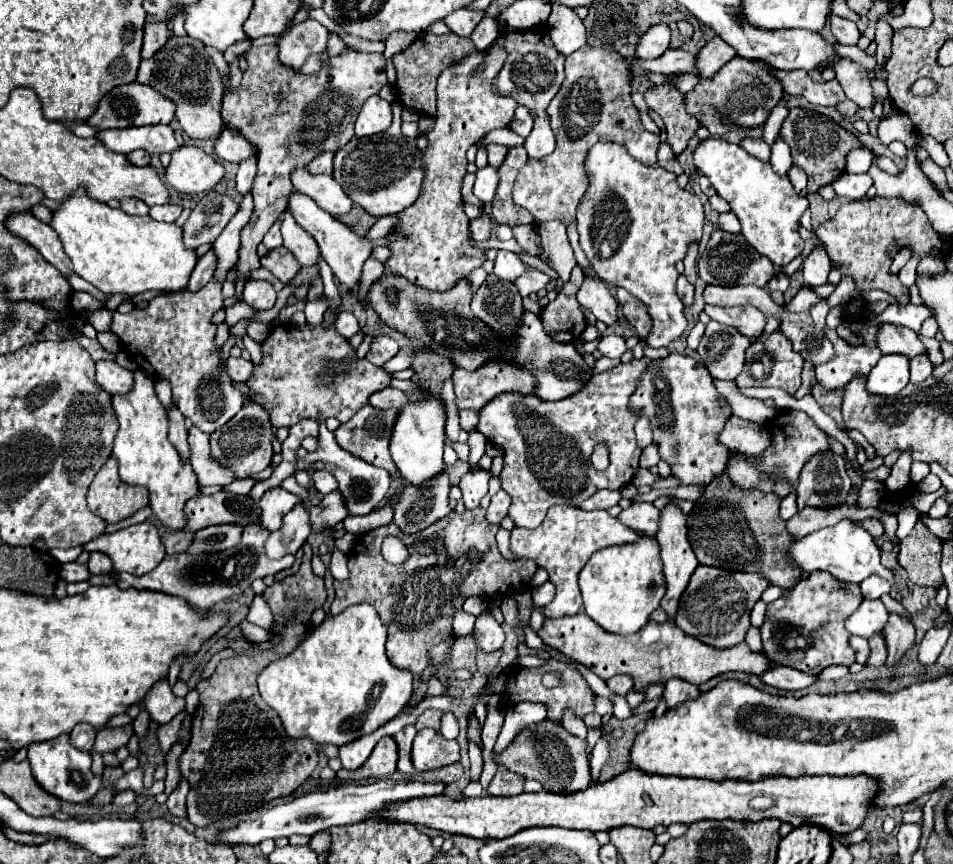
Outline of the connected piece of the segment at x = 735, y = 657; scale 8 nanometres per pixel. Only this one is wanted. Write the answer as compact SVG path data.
M579 613L561 619L547 619L539 631L539 637L549 647L587 665L603 681L611 679L613 675L629 675L633 679L635 691L645 691L649 685L665 683L671 677L679 677L693 685L701 685L727 671L763 675L771 667L767 655L753 653L745 643L739 643L731 649L711 649L709 645L703 645L701 641L695 641L695 637L683 633L673 621L665 621L665 623L647 621L647 625L639 629L639 633L623 637L599 629L599 625L591 621L591 617Z

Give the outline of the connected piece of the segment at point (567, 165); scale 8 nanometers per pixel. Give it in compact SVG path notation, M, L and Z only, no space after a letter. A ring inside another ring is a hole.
M583 45L565 59L565 81L547 107L551 129L557 137L557 147L543 159L529 159L517 173L513 185L513 201L527 209L537 223L561 219L567 225L575 219L577 205L587 191L589 177L585 157L597 141L619 143L643 165L657 163L659 137L649 133L631 101L631 67L615 49L595 49Z

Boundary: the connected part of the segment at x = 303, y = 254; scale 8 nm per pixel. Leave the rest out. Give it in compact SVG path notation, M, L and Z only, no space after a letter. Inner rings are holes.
M285 213L283 223L281 223L281 233L283 233L283 245L295 255L295 259L303 265L303 267L317 267L319 265L319 247L315 245L315 239L299 229L299 225L295 225L295 219L291 219L291 213Z

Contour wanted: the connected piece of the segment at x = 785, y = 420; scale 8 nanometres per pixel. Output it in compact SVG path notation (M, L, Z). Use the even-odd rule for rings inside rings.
M783 411L777 419L773 419L769 423L769 431L773 437L773 443L771 447L757 455L757 459L761 461L761 465L767 469L767 471L777 471L779 475L787 477L789 483L797 483L799 479L799 473L803 469L803 465L817 453L825 453L831 449L829 441L827 441L827 435L815 425L815 421L803 413L803 411Z

